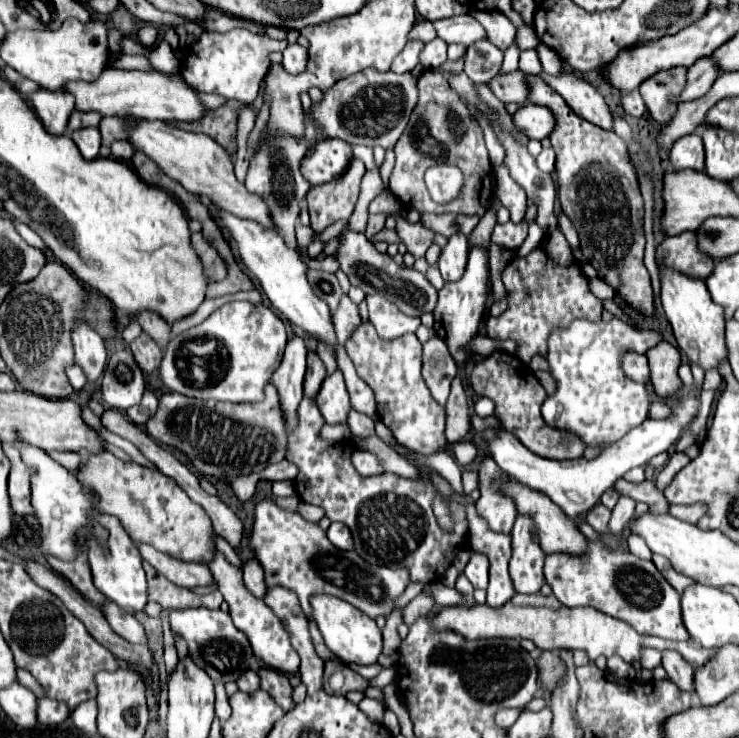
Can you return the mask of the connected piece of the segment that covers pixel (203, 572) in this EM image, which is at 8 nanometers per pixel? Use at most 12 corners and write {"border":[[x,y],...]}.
{"border":[[138,544],[150,566],[176,586],[212,586],[206,564],[180,562]]}

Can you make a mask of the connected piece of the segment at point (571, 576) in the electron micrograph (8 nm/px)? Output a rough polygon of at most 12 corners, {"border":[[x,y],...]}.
{"border":[[636,502],[584,556],[546,556],[566,606],[592,606],[638,634],[686,640],[680,594],[654,562],[618,548]]}

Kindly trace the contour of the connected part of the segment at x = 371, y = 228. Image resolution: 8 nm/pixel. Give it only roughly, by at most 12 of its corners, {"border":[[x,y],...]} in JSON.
{"border":[[370,214],[366,236],[384,228],[386,214]]}

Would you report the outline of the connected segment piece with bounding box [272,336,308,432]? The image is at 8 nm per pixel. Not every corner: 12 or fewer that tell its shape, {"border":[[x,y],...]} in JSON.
{"border":[[300,336],[286,344],[272,376],[282,398],[288,432],[296,426],[306,374],[306,344]]}

